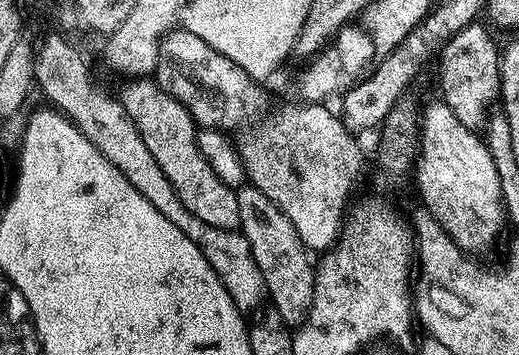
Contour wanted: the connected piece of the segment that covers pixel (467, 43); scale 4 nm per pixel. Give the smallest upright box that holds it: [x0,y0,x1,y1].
[436,23,501,130]

